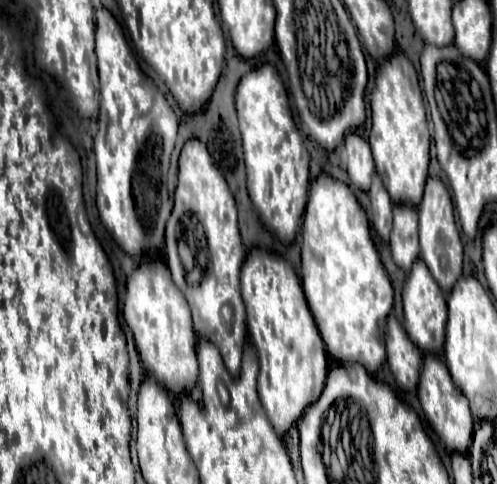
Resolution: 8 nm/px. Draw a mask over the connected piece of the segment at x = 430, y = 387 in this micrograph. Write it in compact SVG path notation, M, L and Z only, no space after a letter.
M424 355L424 367L418 383L418 399L420 399L426 423L434 429L434 433L440 437L444 447L454 453L456 451L466 453L474 433L474 419L468 407L468 399L464 397L462 391L454 387L452 377L448 375L448 367L436 355Z

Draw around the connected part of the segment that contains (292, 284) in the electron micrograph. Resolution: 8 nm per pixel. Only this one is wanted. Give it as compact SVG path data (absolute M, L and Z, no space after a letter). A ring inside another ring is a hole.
M250 249L242 265L240 289L246 305L248 333L260 361L260 401L274 431L286 435L286 431L302 417L304 409L312 405L324 389L328 373L324 343L308 309L300 279L292 265L282 257L264 249Z

